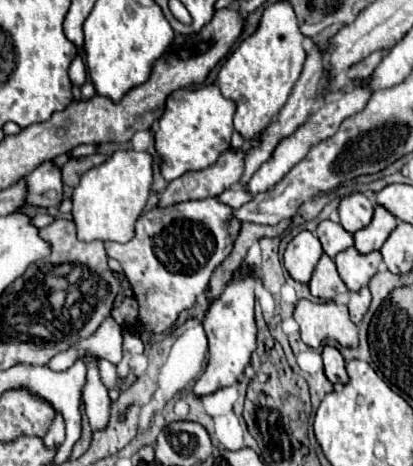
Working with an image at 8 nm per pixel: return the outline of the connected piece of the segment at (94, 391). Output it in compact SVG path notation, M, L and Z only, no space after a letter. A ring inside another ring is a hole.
M87 353L87 355L85 355L85 365L87 365L87 371L91 373L91 381L87 381L87 383L85 383L85 389L83 389L85 413L87 413L87 417L89 417L91 429L97 431L97 429L103 429L103 427L107 425L111 399L109 399L109 389L107 389L105 383L101 381L97 357Z

